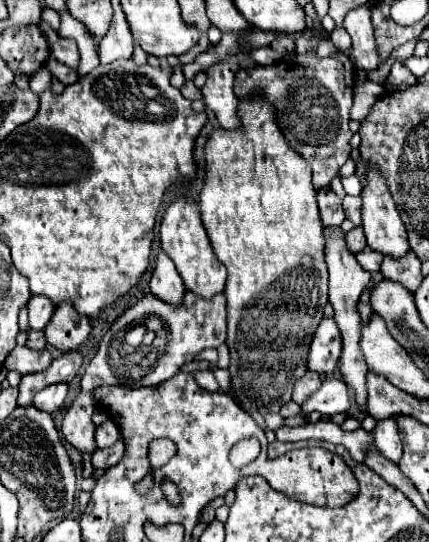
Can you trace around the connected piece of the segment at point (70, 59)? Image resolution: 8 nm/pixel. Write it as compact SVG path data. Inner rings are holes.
M59 39L55 45L51 45L51 55L67 67L75 69L79 65L79 49L73 39Z

